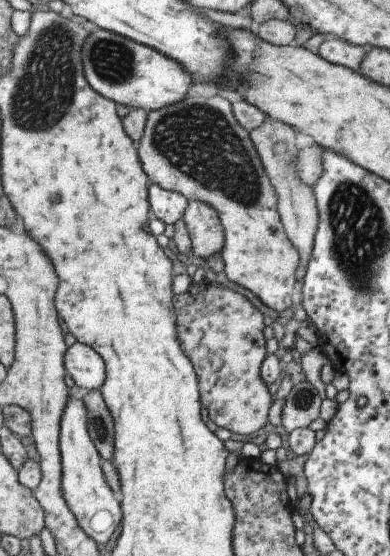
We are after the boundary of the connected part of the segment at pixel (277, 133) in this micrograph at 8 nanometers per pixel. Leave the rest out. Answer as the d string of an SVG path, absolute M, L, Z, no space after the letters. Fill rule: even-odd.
M265 116L265 121L248 131L248 136L259 156L264 172L276 195L276 210L287 239L297 248L299 261L306 267L312 250L313 236L318 222L312 187L296 174L294 161L299 150L295 145L295 131L291 126Z

